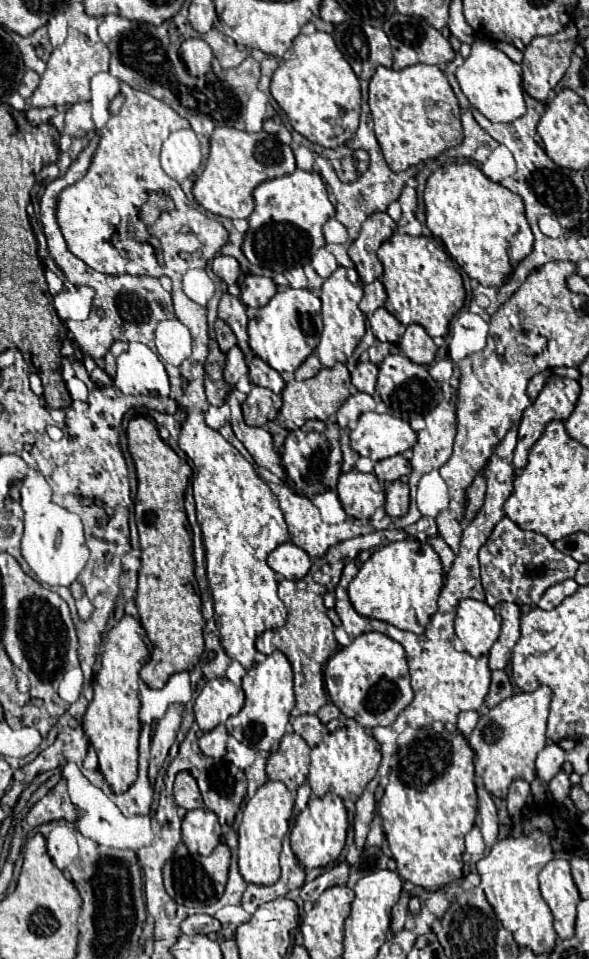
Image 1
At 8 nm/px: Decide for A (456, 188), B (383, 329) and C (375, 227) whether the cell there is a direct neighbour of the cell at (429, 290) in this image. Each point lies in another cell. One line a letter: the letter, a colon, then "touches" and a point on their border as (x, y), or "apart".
A: touches (446, 251)
B: touches (394, 316)
C: touches (378, 256)

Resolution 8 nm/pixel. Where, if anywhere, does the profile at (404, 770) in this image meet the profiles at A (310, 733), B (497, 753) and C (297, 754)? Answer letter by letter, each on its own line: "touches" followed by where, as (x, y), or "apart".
A: apart
B: touches (474, 754)
C: apart

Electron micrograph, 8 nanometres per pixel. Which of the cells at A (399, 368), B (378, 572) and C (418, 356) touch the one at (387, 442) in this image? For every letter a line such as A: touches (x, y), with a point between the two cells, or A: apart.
A: touches (397, 417)
B: apart
C: apart

